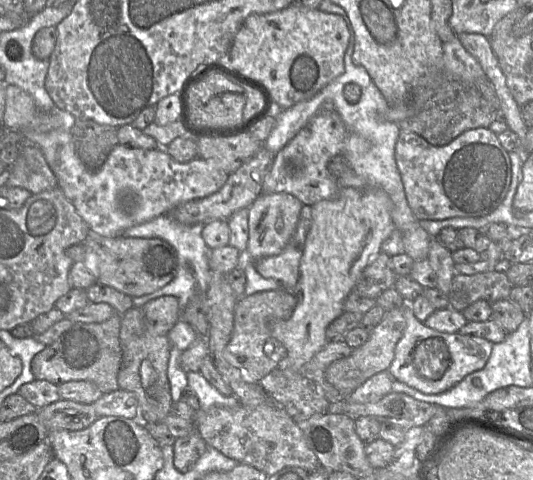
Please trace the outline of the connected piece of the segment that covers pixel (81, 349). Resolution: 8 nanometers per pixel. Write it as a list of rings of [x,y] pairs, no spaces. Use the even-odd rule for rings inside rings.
[[[114,314],[101,323],[74,323],[51,345],[37,353],[31,361],[31,371],[37,380],[47,380],[55,385],[73,380],[85,380],[94,383],[103,394],[119,389],[117,376],[122,363],[122,350],[119,341],[121,314]]]

